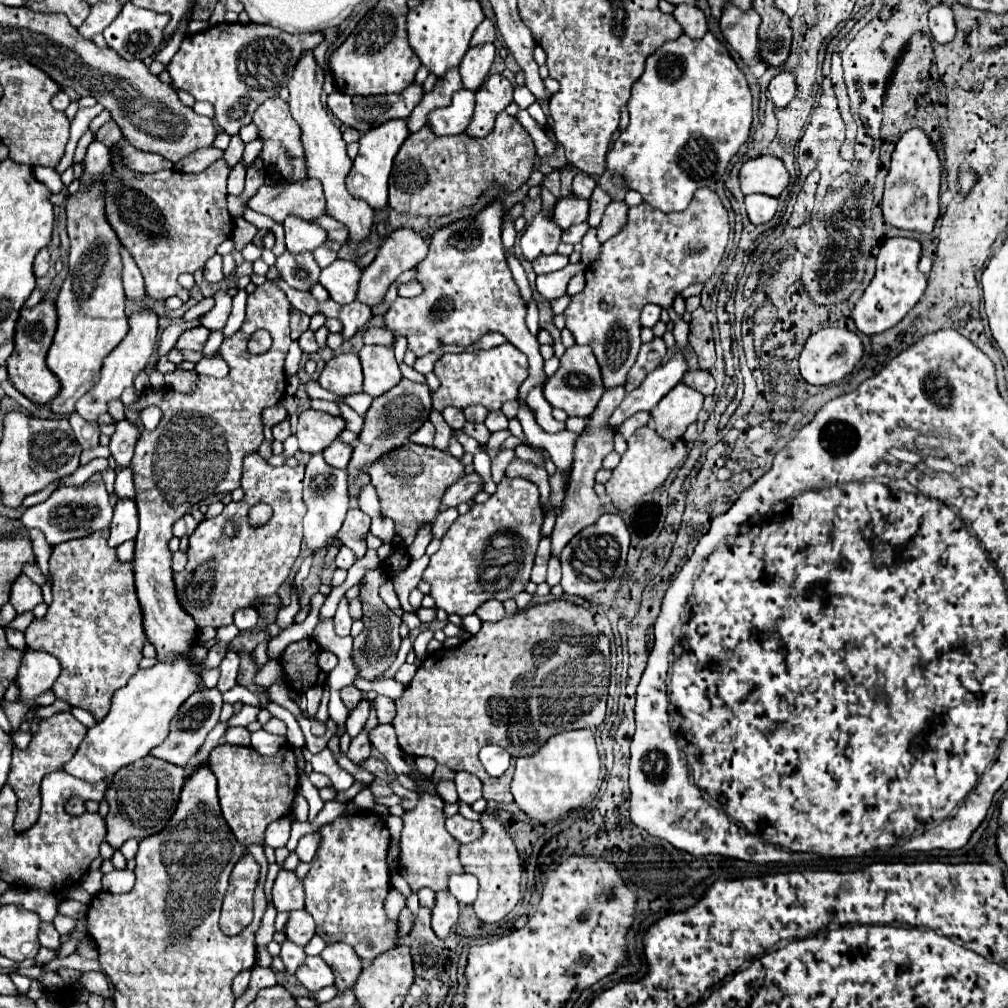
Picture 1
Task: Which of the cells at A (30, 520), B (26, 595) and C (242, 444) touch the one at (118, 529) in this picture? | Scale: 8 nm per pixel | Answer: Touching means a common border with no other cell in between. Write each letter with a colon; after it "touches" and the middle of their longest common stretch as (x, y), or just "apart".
A: touches (111, 518)
B: apart
C: touches (138, 518)

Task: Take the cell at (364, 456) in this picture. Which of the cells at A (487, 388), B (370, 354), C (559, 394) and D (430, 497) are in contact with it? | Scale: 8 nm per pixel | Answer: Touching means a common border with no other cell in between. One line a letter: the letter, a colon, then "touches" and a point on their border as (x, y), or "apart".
A: touches (430, 399)
B: touches (388, 389)
C: apart
D: touches (386, 453)

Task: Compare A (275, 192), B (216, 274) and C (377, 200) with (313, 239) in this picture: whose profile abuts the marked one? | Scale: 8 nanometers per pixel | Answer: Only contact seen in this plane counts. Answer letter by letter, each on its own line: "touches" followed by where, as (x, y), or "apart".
A: touches (300, 216)
B: apart
C: apart

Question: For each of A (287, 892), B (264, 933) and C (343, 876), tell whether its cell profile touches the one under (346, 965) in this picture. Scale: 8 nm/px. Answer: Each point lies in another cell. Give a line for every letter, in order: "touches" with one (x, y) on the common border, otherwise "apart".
A: apart
B: apart
C: touches (350, 946)

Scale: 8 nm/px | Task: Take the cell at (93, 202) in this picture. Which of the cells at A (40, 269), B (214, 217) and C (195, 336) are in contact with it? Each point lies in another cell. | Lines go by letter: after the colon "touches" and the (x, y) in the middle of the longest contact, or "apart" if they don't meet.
A: apart
B: touches (103, 208)
C: apart

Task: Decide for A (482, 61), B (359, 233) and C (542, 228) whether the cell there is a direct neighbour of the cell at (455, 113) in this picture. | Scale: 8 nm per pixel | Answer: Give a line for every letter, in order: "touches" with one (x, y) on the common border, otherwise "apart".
A: touches (468, 90)
B: apart
C: apart

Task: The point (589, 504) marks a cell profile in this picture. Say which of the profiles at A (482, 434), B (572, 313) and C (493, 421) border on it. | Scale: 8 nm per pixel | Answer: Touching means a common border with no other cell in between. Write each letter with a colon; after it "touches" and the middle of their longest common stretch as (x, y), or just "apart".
A: apart
B: touches (614, 386)
C: apart

